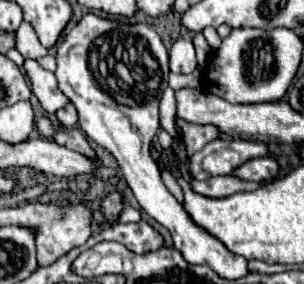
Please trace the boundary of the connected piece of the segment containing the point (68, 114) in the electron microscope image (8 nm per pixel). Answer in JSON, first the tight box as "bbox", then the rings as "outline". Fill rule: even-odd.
{"bbox":[57,102,77,128],"outline":[[[69,102],[61,110],[57,110],[57,118],[63,124],[63,128],[73,128],[77,124],[77,108]]]}

